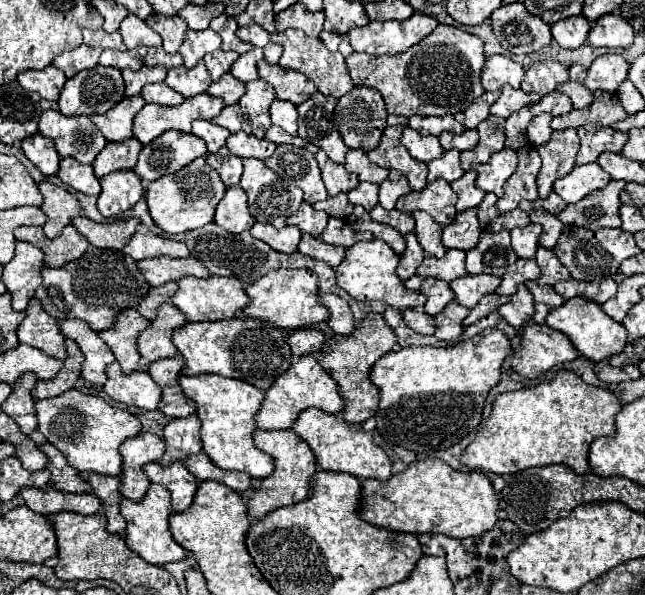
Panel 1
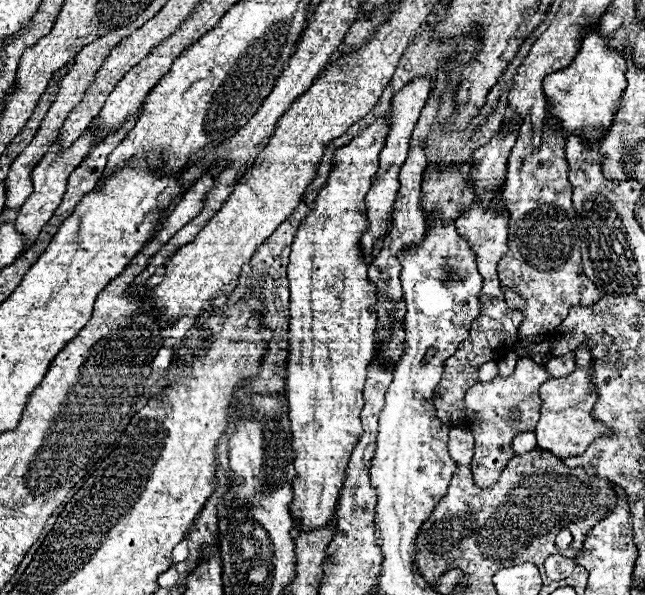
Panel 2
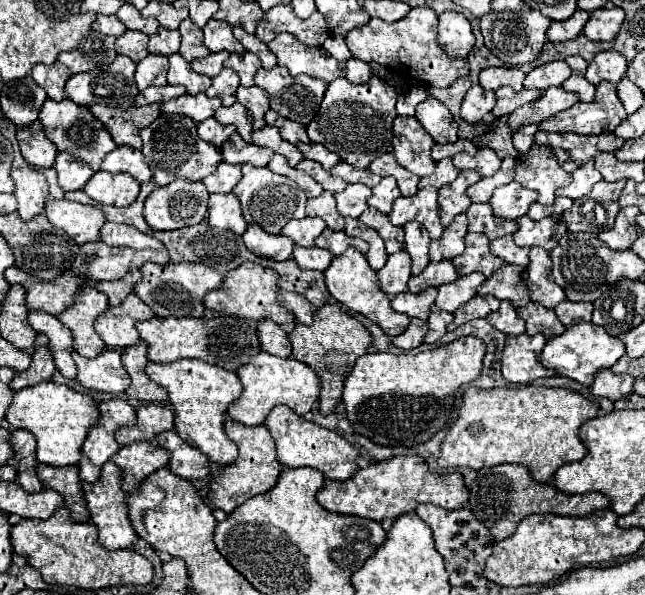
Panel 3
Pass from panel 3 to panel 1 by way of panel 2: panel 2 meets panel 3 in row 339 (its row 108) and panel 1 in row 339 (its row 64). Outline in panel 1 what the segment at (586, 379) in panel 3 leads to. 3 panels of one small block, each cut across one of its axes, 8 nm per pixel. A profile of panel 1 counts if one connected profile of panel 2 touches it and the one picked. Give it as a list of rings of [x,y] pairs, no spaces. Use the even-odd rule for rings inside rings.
[[[572,298],[572,300],[568,300],[566,304],[556,308],[554,312],[550,312],[550,316],[546,318],[546,324],[550,328],[566,334],[570,338],[570,342],[574,344],[574,348],[586,360],[590,360],[594,364],[610,360],[610,356],[616,356],[626,346],[626,336],[628,336],[626,328],[622,328],[620,322],[616,322],[608,314],[604,314],[596,302],[586,300],[586,298]]]

